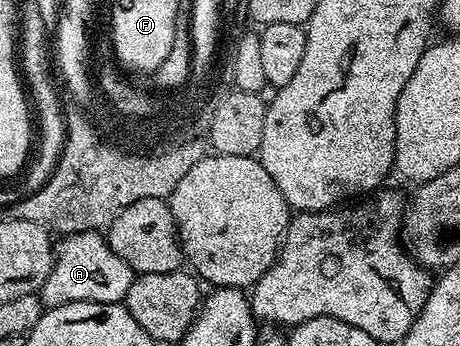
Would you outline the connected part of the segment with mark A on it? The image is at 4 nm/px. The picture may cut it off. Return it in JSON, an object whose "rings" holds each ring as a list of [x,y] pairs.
{"rings":[[[89,230],[83,234],[67,234],[57,243],[54,267],[44,280],[40,297],[43,307],[63,306],[73,302],[116,302],[125,299],[128,288],[132,288],[134,269],[106,242],[99,231]]]}

